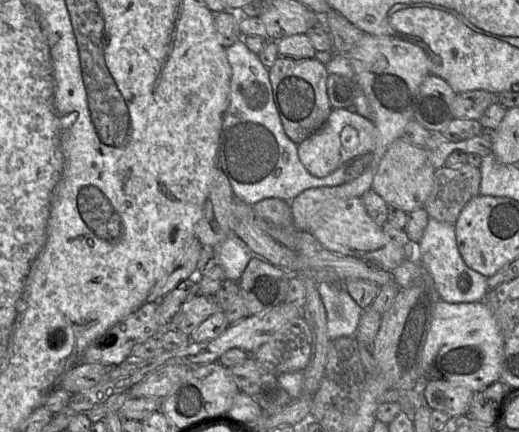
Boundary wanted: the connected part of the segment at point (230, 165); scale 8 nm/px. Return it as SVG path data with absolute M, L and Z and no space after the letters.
M242 38L226 48L232 69L229 104L223 115L217 151L217 168L224 173L234 195L248 205L255 205L266 198L280 198L291 202L296 196L309 188L340 186L345 183L344 174L348 163L341 165L326 177L312 176L303 166L299 157L298 145L285 134L279 113L276 109L269 70L261 63Z

